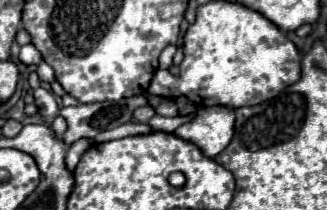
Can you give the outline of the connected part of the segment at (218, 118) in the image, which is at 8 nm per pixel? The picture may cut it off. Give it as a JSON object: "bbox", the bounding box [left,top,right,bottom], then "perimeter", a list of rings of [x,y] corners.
{"bbox":[175,107,235,157],"perimeter":[[[201,107],[197,115],[175,129],[175,135],[197,145],[207,157],[221,153],[233,137],[235,113],[229,107]]]}

